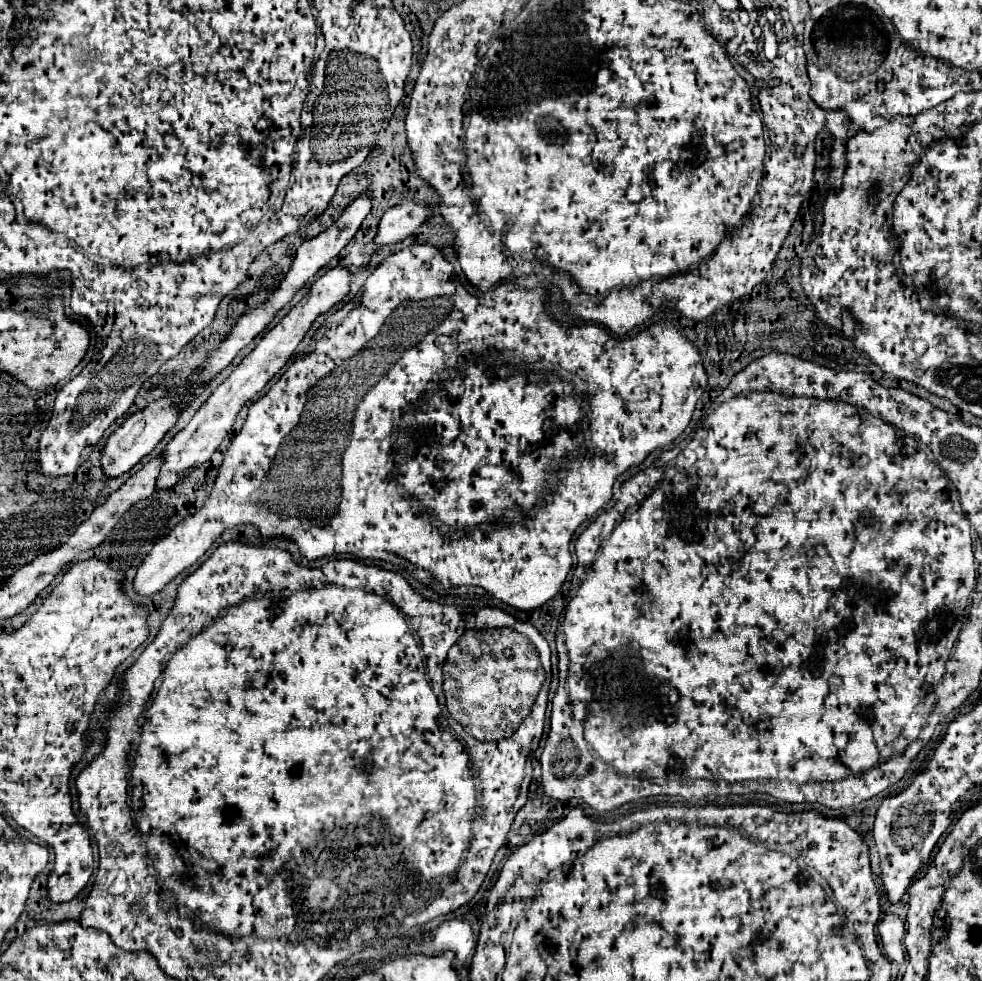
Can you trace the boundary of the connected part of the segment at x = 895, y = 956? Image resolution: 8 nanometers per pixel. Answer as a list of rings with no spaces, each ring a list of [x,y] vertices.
[[[886,914],[884,920],[878,924],[878,934],[882,940],[884,954],[888,960],[900,964],[904,960],[904,924],[898,916]]]

